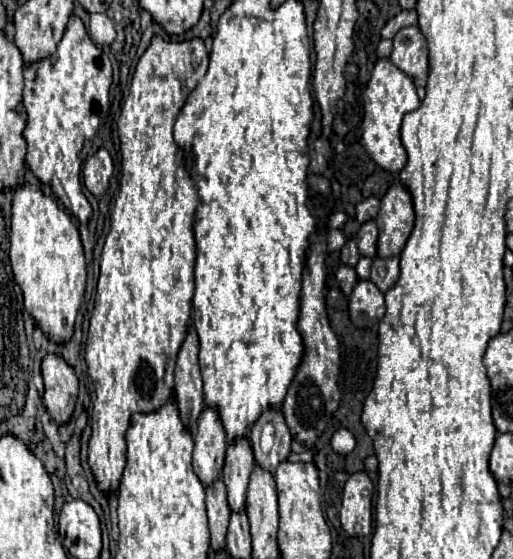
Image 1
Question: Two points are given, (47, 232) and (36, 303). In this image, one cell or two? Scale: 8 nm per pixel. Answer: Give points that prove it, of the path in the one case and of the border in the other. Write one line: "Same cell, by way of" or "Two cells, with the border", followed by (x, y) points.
Same cell, by way of (39, 293)

